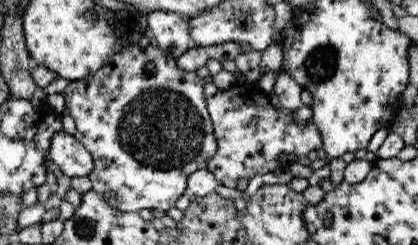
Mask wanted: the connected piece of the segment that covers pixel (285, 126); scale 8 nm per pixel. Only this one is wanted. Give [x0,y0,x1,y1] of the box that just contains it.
[206,84,323,190]

